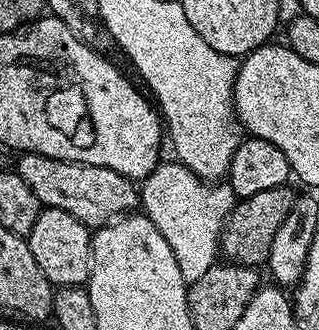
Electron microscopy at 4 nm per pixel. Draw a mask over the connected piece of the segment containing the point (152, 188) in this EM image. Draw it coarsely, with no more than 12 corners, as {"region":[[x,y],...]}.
{"region":[[161,161],[138,187],[185,283],[218,261],[238,200]]}

